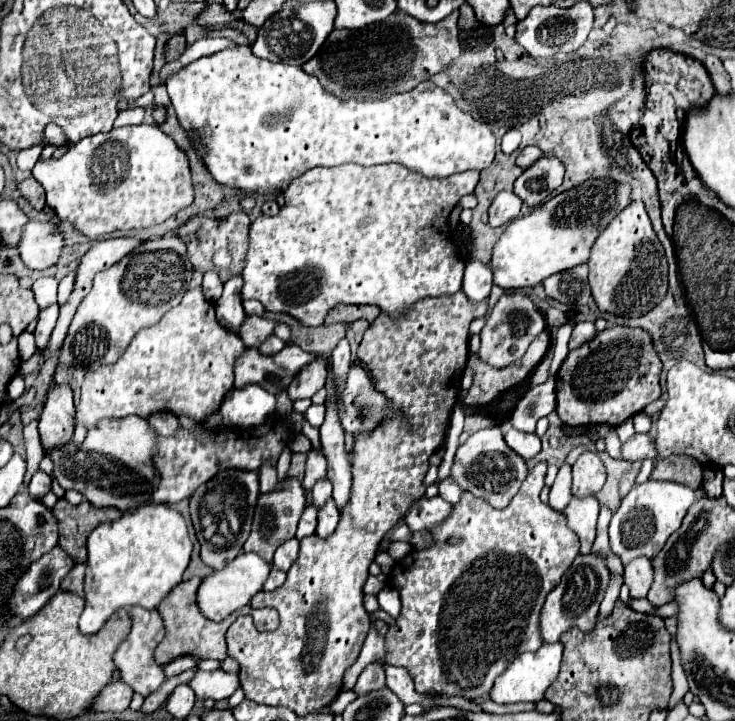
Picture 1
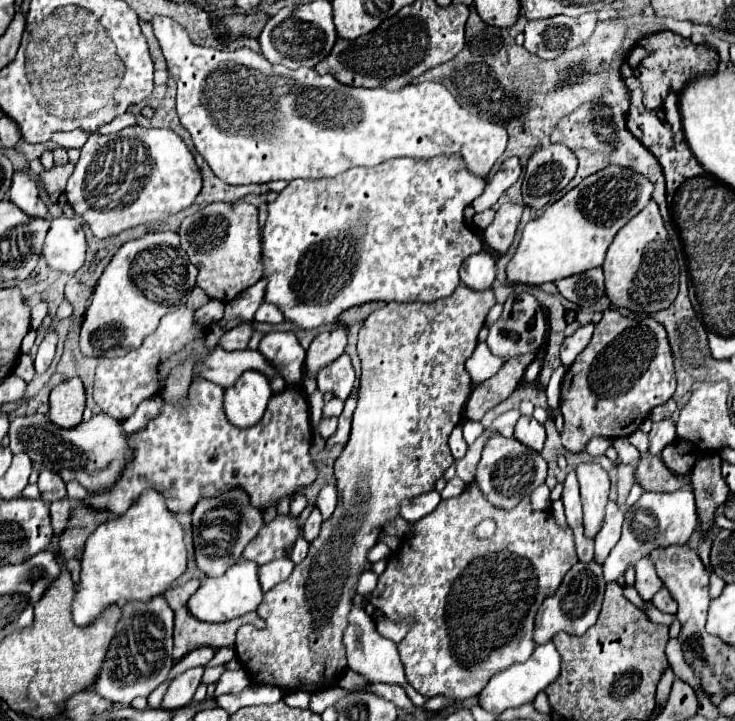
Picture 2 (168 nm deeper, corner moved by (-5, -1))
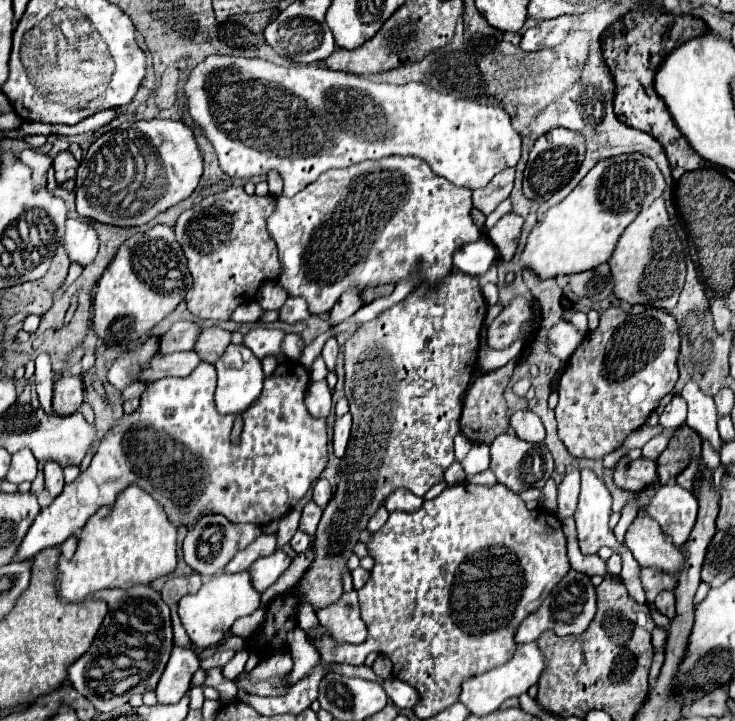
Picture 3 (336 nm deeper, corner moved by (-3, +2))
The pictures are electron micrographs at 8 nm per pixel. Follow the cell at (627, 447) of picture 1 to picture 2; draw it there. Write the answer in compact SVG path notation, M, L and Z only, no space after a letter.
M663 419L663 421L659 421L659 423L653 423L653 429L651 429L651 433L649 433L649 441L651 441L649 453L659 455L669 443L675 441L675 437L677 437L677 435L675 435L675 421Z

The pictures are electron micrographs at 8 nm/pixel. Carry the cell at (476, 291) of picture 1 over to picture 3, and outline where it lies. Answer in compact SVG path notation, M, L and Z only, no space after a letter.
M481 238L457 250L453 256L453 264L463 274L483 276L489 270L489 266L495 262L495 258L497 258L495 246L487 238Z

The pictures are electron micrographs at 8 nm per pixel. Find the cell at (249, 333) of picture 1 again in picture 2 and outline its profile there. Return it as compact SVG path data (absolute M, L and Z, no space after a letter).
M243 323L243 325L239 325L239 327L231 329L231 331L227 331L227 333L219 339L219 347L225 349L225 351L239 351L239 349L245 349L251 335L253 335L251 323Z

